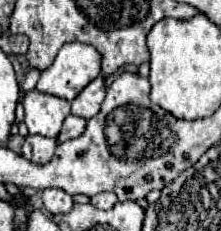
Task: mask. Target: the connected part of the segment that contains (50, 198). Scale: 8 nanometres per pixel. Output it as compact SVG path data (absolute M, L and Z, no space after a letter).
M56 187L44 189L42 199L44 199L44 207L46 207L48 211L52 211L54 215L56 215L56 213L68 213L68 211L72 209L72 205L74 205L72 195L68 195L66 191L56 189Z

